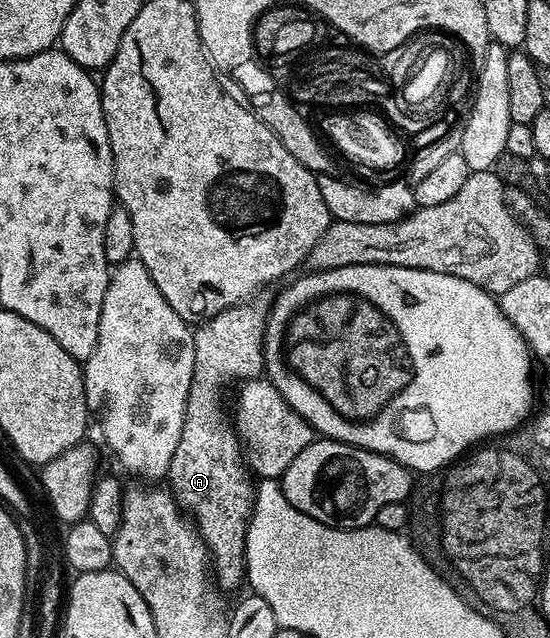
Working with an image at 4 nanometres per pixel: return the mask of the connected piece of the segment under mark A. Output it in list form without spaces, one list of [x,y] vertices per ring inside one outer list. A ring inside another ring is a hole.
[[[259,292],[253,298],[241,302],[239,306],[230,306],[224,312],[220,312],[216,316],[207,318],[193,331],[194,336],[194,375],[192,376],[192,384],[188,392],[188,404],[186,405],[186,415],[184,416],[184,432],[180,432],[180,444],[176,444],[176,452],[172,452],[172,460],[170,461],[170,473],[168,475],[168,486],[172,491],[175,500],[183,511],[188,512],[192,519],[193,525],[196,527],[198,534],[202,538],[202,543],[206,545],[206,553],[209,561],[212,563],[212,574],[218,582],[226,590],[234,590],[238,585],[243,585],[246,577],[246,533],[248,532],[248,524],[250,523],[250,514],[254,510],[254,492],[256,489],[255,483],[250,483],[252,479],[251,471],[248,469],[244,461],[244,451],[238,441],[238,436],[235,427],[232,425],[231,419],[222,411],[222,393],[225,392],[226,386],[241,384],[250,381],[251,378],[257,378],[263,373],[266,361],[262,355],[262,345],[266,339],[266,320],[270,313],[272,305],[271,295],[266,295],[266,292]]]

